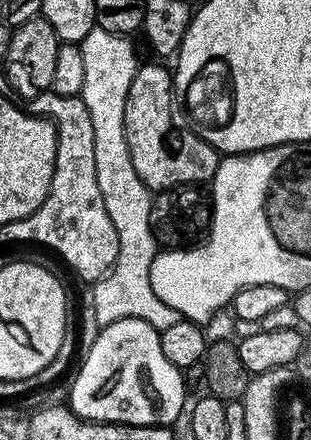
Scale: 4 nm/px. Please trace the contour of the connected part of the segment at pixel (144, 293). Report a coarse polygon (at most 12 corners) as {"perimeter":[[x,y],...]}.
{"perimeter":[[95,26],[79,42],[94,169],[118,260],[91,287],[97,327],[182,321],[150,288],[153,191],[126,144],[136,50]]}

